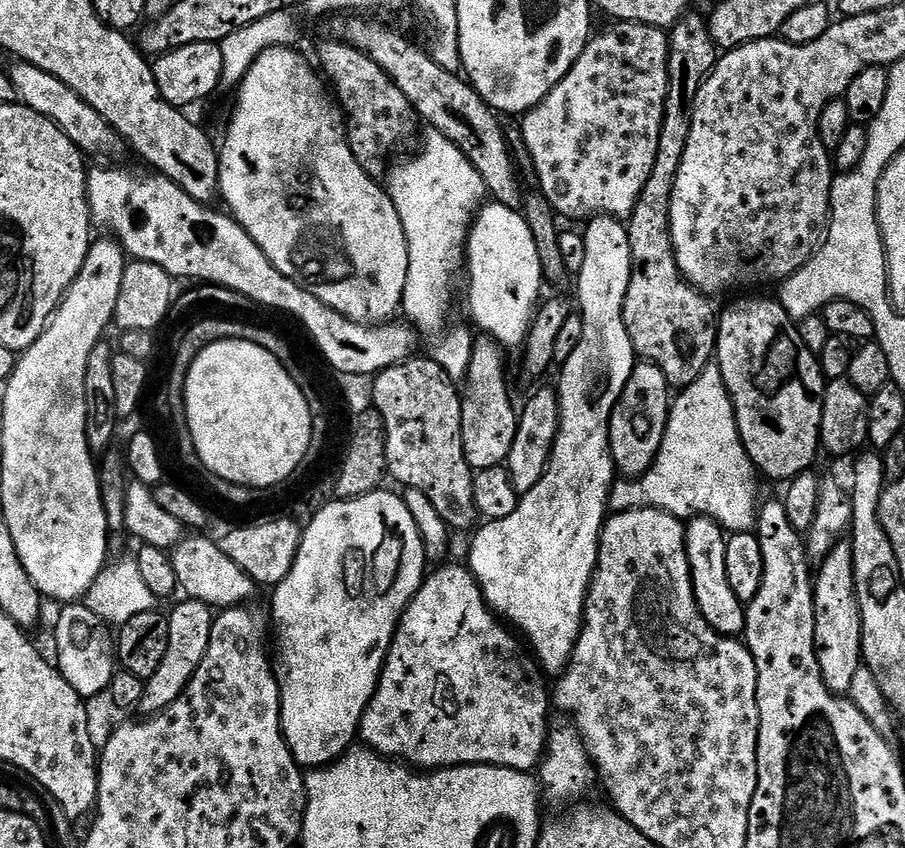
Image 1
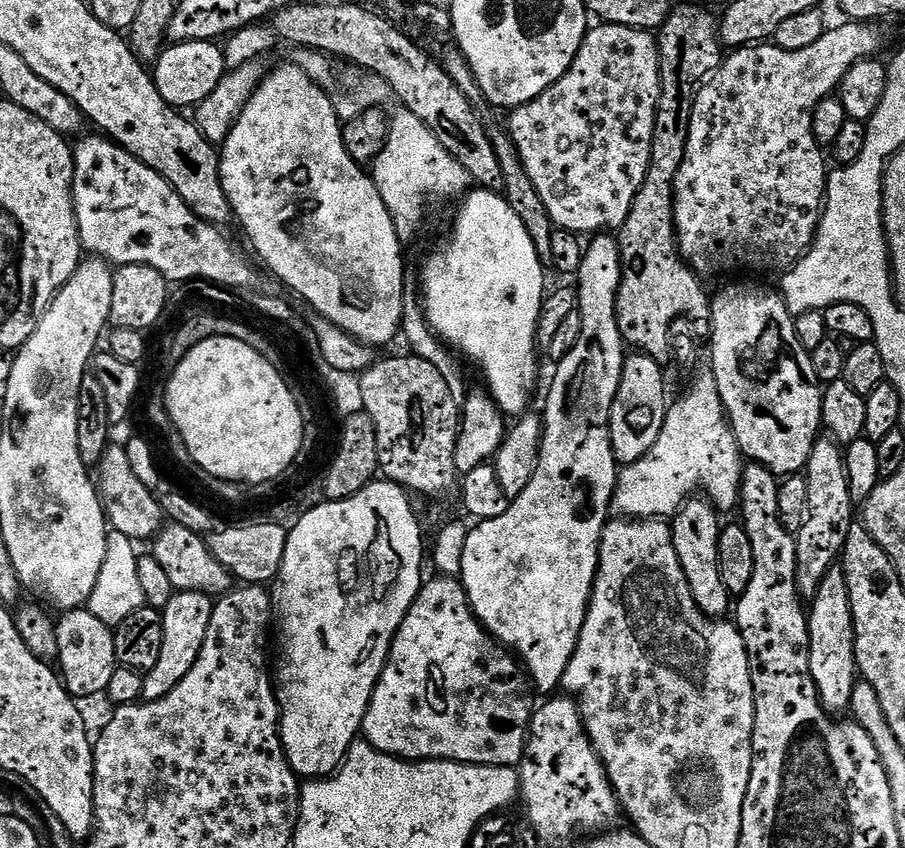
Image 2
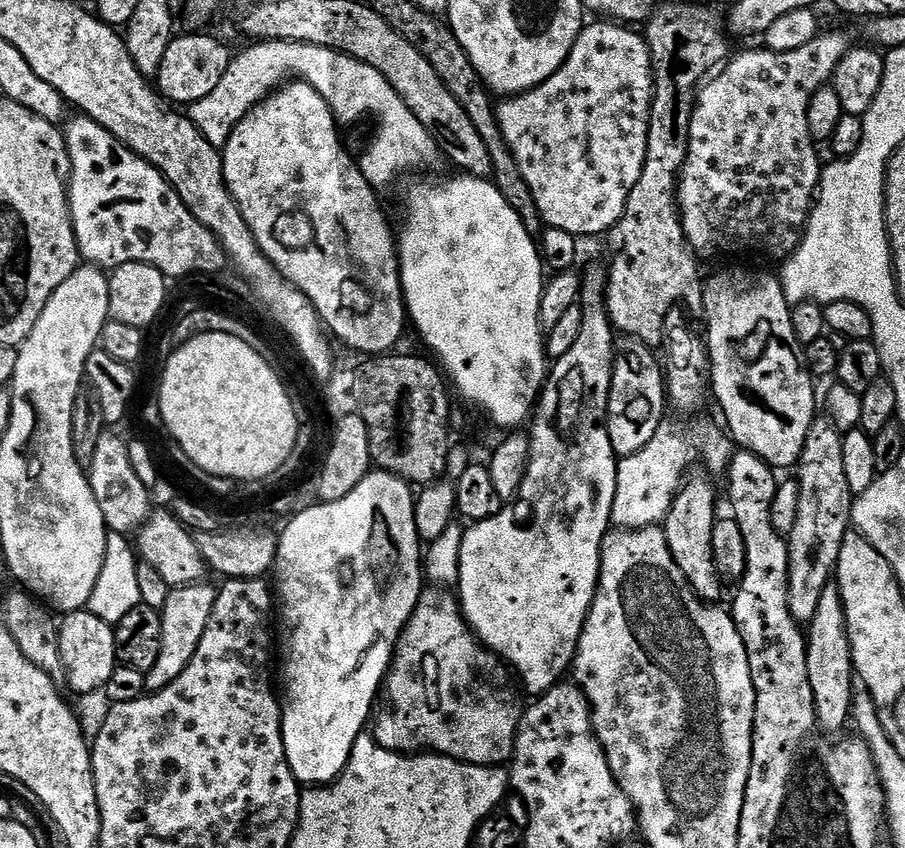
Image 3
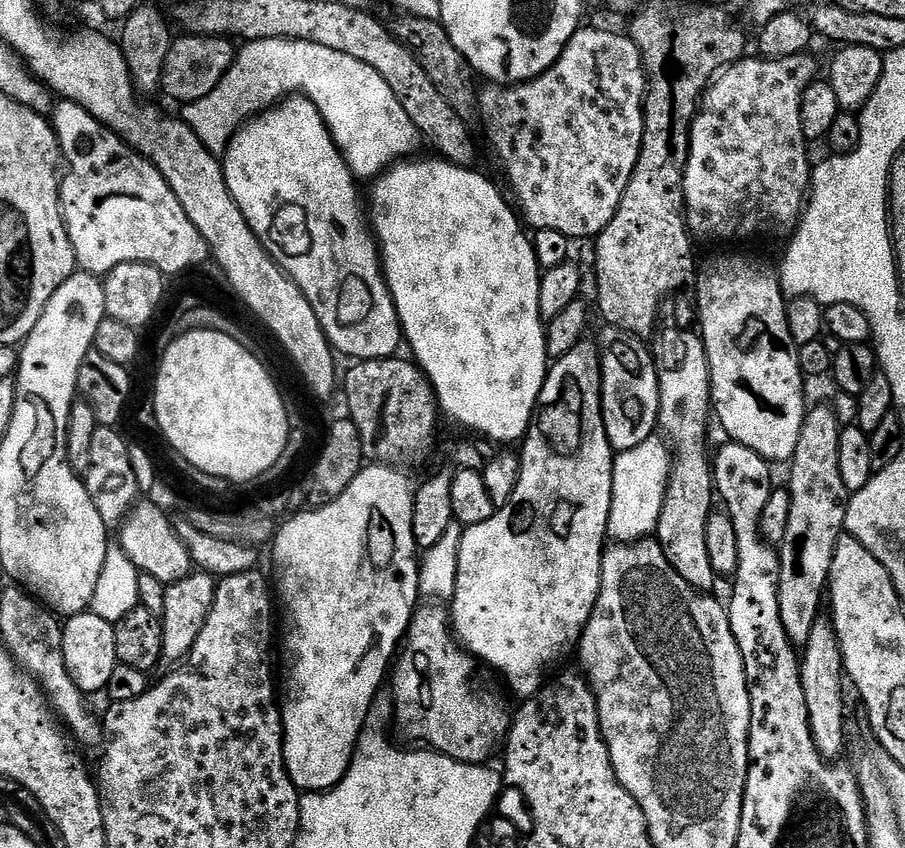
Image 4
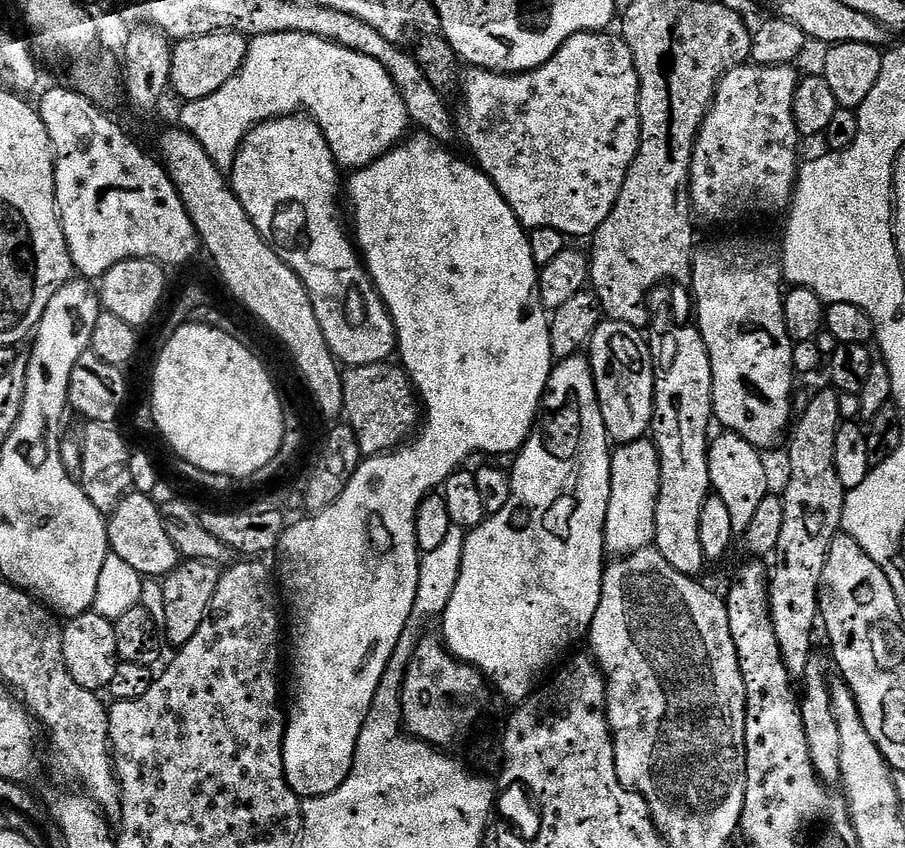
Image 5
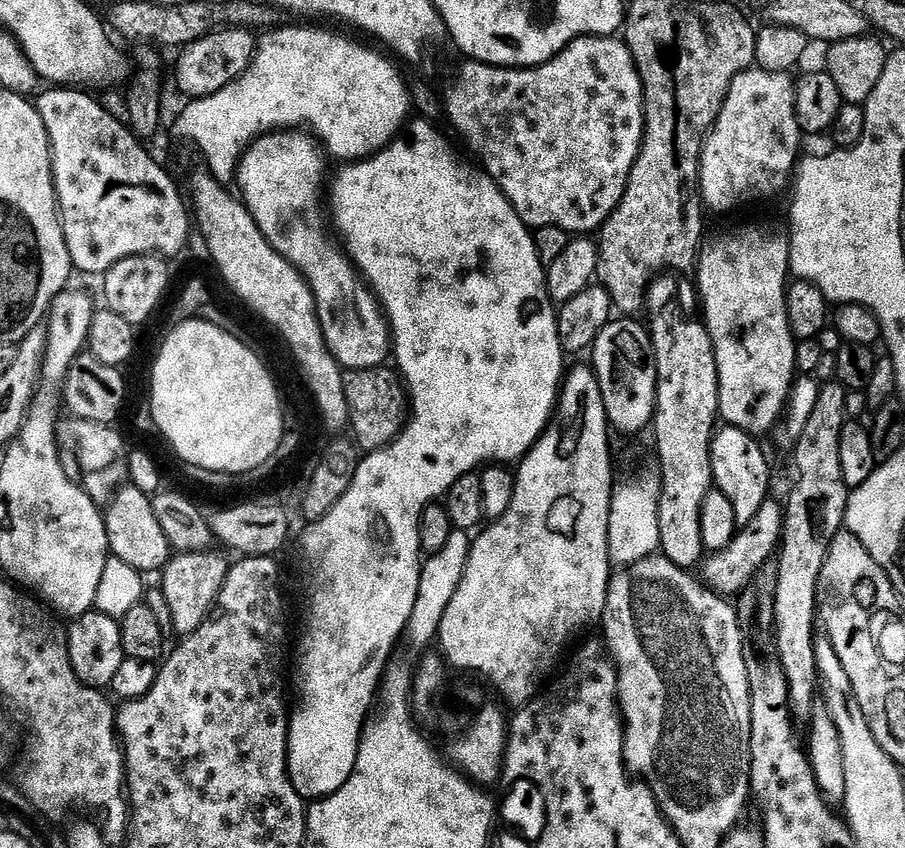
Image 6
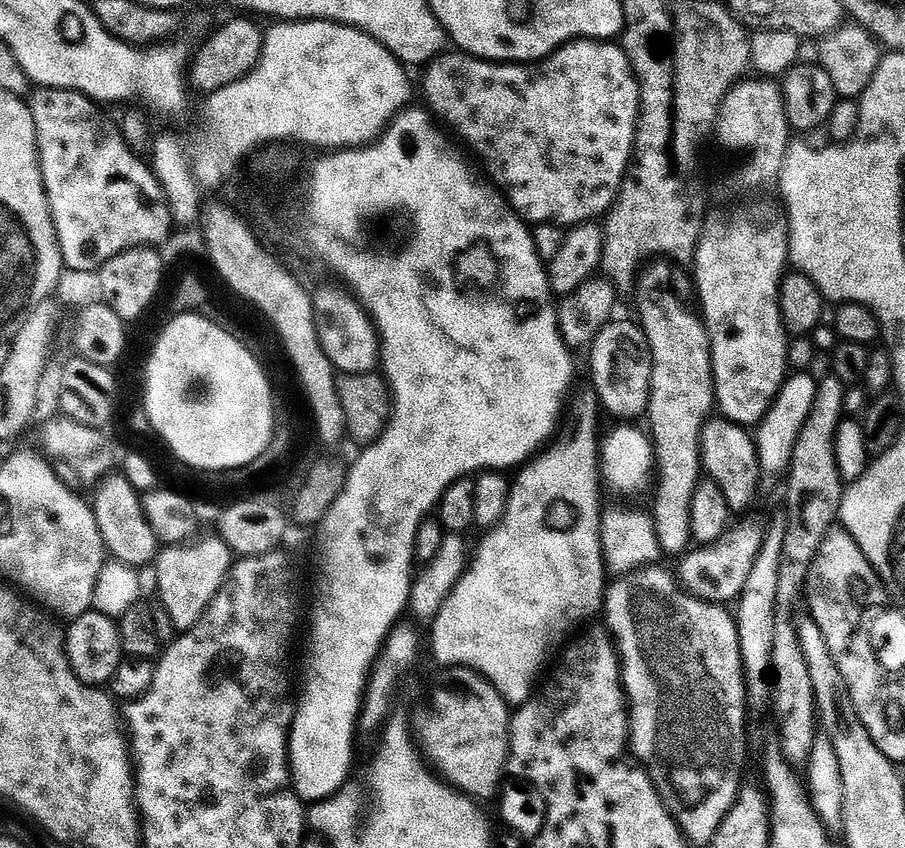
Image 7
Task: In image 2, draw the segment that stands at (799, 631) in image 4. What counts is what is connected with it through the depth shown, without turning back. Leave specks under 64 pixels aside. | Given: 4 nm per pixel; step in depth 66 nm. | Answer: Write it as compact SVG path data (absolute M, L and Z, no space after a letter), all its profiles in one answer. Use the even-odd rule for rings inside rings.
M820 438L812 447L812 456L806 469L808 481L808 512L804 525L798 530L798 559L796 561L796 590L801 597L816 595L822 578L837 563L843 553L848 532L854 526L848 476L845 468L845 453L841 445L831 438Z

